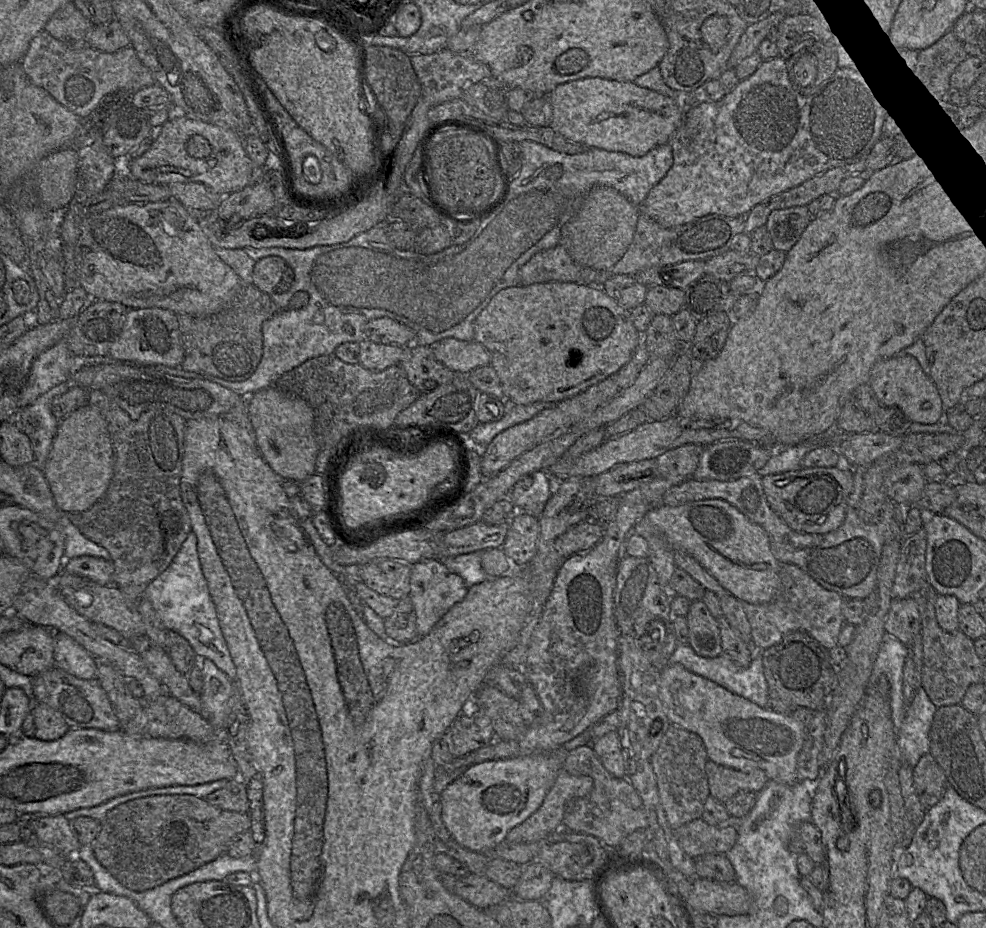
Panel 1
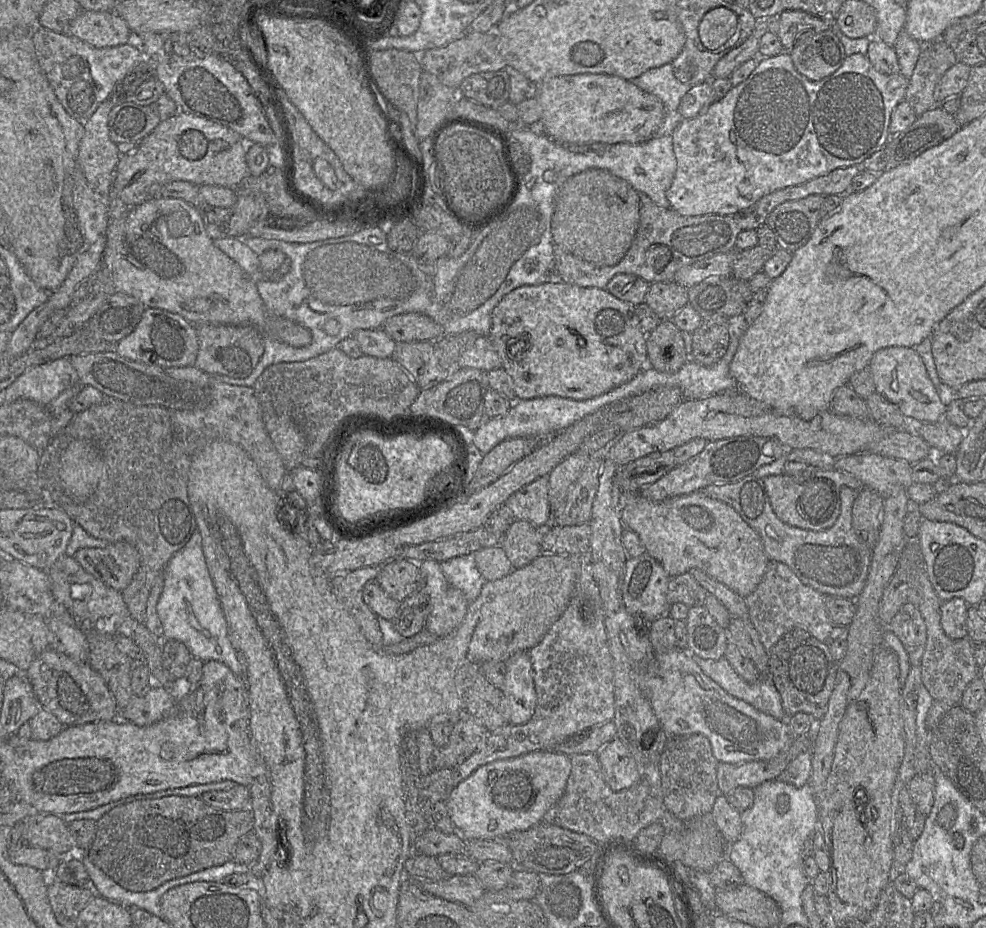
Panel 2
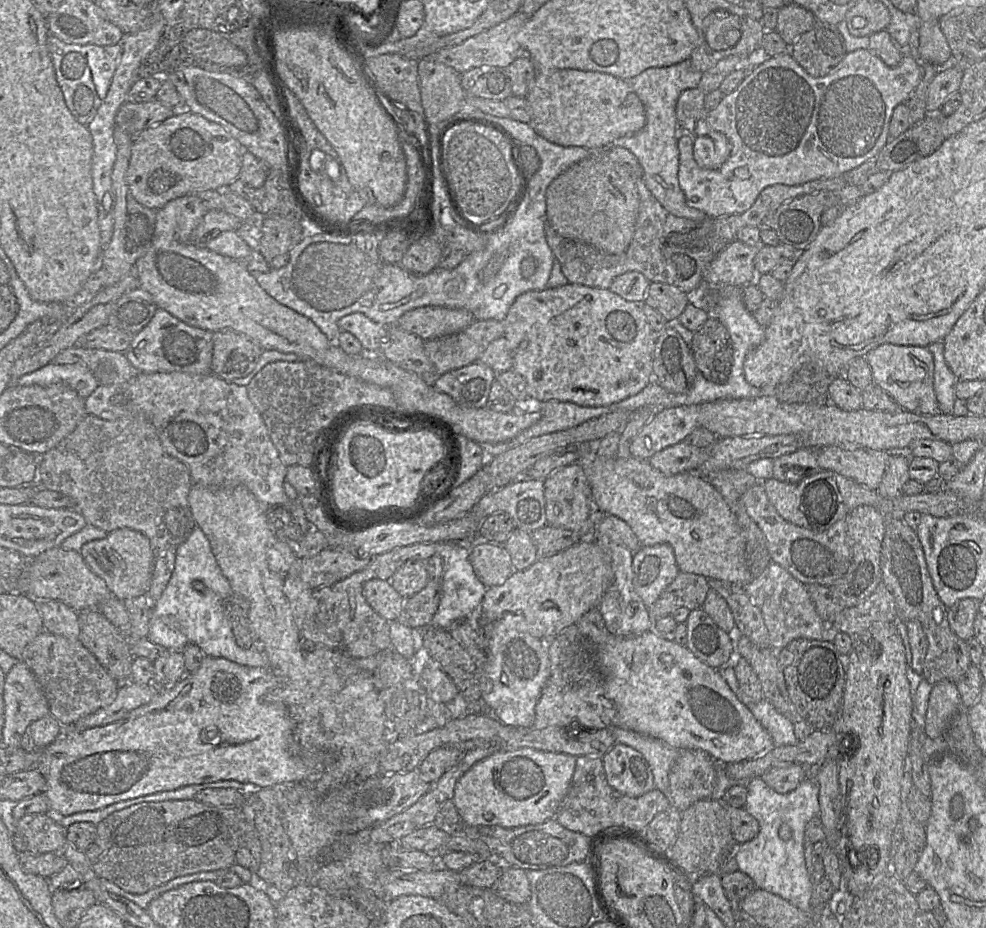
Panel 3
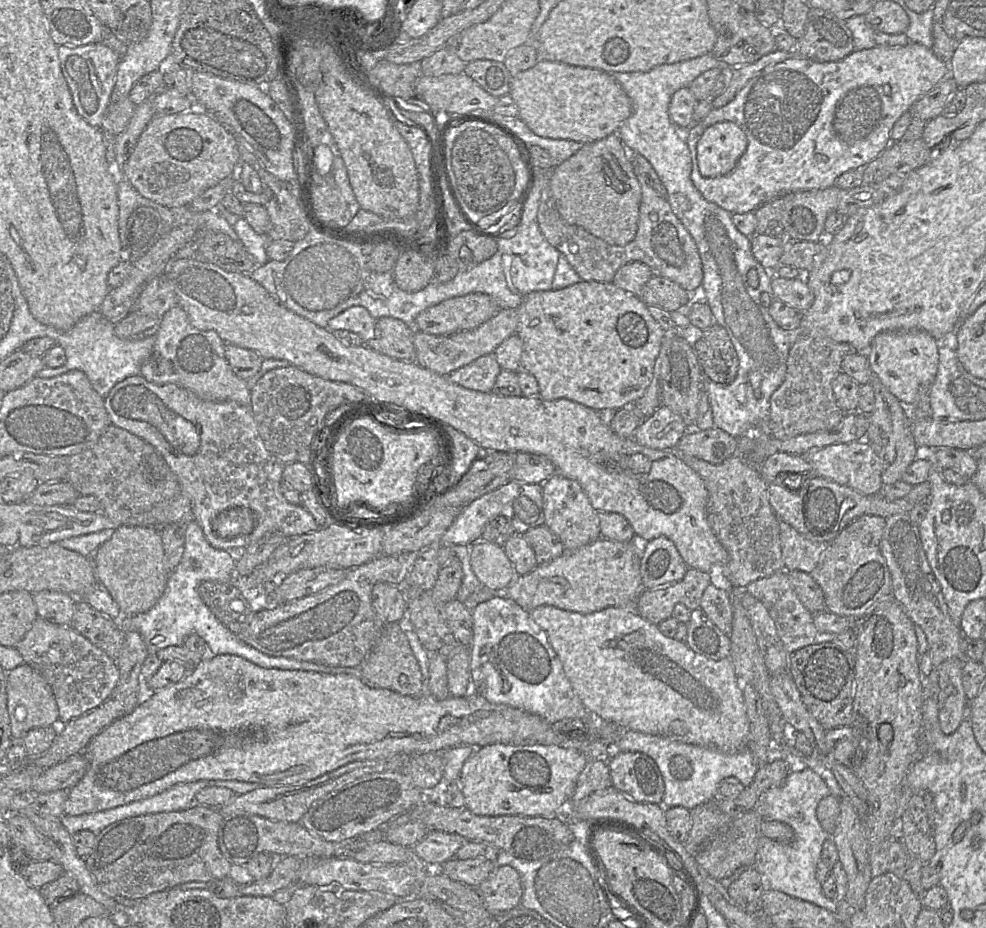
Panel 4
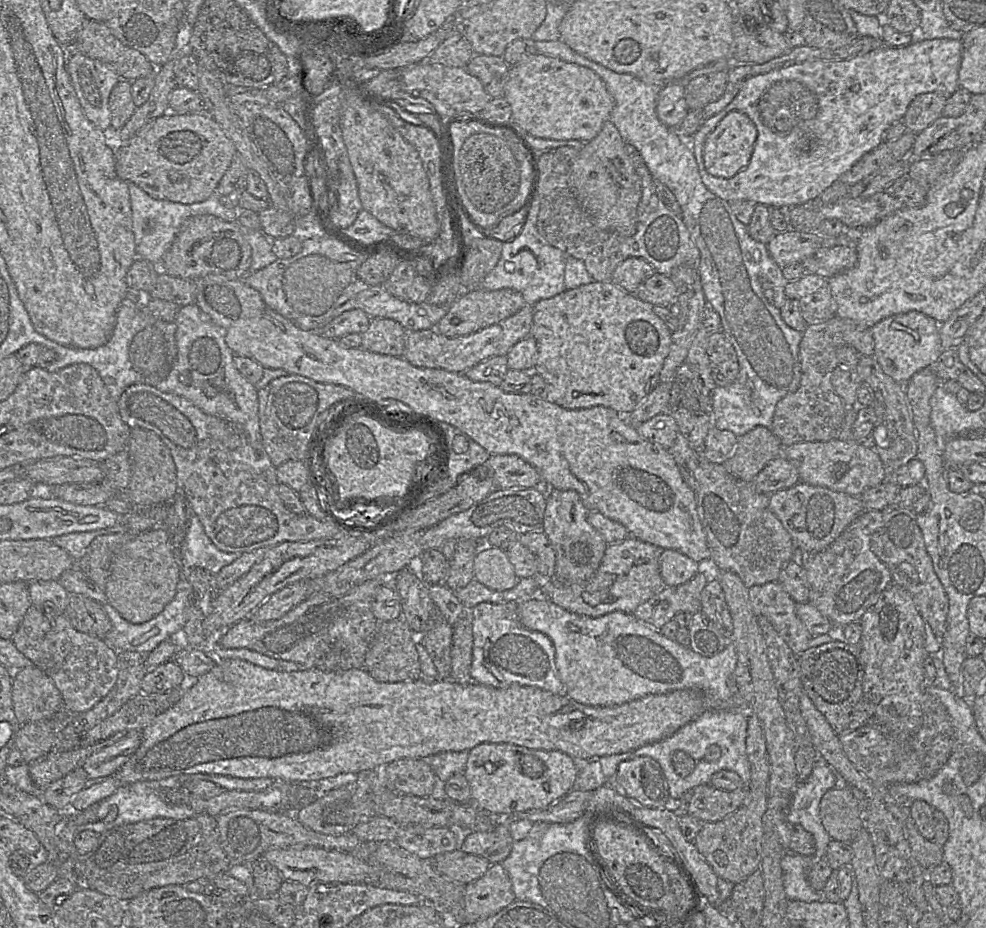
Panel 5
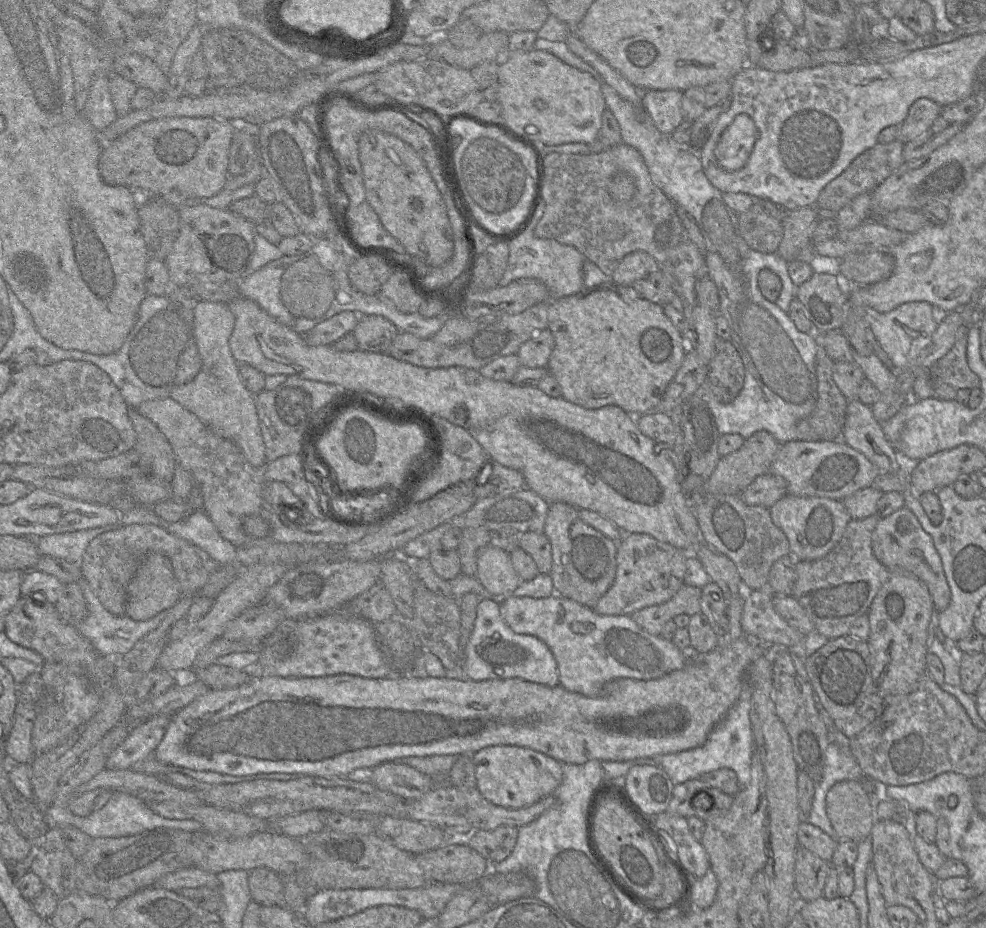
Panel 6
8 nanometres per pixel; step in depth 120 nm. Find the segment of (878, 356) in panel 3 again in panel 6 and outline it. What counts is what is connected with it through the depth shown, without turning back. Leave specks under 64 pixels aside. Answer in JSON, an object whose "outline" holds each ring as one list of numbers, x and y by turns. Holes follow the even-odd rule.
{"outline":[[917,301,904,303,887,313,870,311,869,327,897,371,917,363,921,353,931,344,938,323,933,316,933,305]]}

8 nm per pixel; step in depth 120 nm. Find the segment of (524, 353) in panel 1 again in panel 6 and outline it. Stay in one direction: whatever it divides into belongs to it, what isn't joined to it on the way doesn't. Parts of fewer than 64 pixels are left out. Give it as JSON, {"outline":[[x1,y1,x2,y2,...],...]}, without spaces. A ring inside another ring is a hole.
{"outline":[[612,280,548,303,547,330,552,333,554,347,546,368,559,384,561,397,585,409,614,405,634,417,657,412,661,397,687,351,685,336,664,314,663,306]]}

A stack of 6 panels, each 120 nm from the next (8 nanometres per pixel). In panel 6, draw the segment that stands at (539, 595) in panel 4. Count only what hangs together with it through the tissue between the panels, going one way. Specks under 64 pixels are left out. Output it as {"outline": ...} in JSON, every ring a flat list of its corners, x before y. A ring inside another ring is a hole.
{"outline":[[621,531,621,539,617,545,615,580,592,608,600,615,632,615,643,608,667,602,685,585,689,553,644,533]]}

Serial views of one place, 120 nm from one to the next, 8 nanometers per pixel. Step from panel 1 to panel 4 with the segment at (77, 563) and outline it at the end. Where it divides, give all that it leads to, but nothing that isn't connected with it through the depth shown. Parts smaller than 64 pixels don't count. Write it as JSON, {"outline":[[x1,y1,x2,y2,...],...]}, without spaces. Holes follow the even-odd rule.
{"outline":[[122,525,115,529,109,540,98,547,91,558,98,581,106,586,122,616,133,616,150,610,164,593,169,574,165,573,164,549,159,528,162,527]]}

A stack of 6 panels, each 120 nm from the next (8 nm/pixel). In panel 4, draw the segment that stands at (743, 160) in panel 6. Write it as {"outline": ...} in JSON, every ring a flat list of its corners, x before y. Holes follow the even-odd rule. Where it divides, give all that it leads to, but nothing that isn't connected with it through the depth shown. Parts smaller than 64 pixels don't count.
{"outline":[[733,122,709,126,697,143,697,162,702,176,714,178,729,174,747,148,744,131]]}

